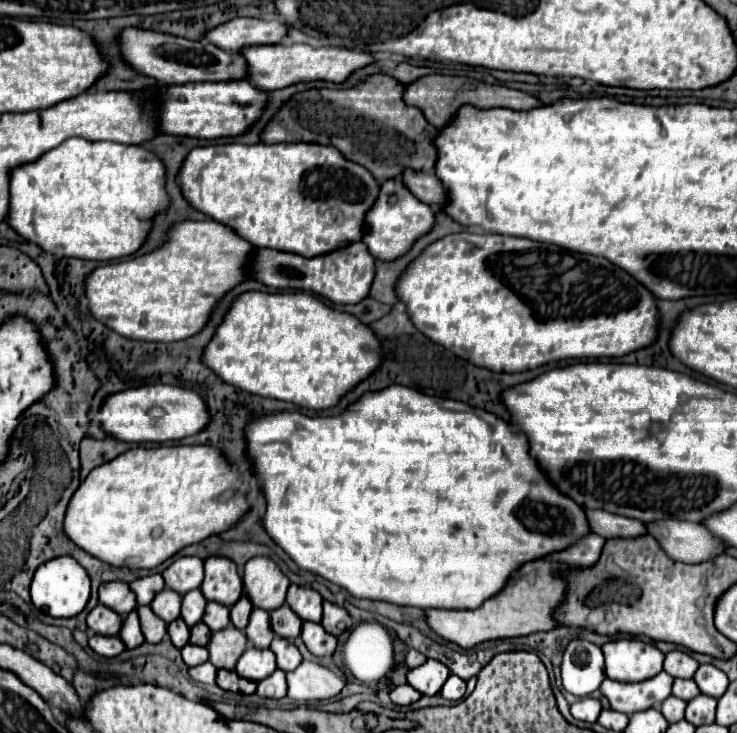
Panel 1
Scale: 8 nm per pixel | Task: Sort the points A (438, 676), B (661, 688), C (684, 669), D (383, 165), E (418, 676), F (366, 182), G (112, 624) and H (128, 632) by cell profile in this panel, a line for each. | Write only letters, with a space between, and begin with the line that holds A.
A E
B
C
D
F
G
H

